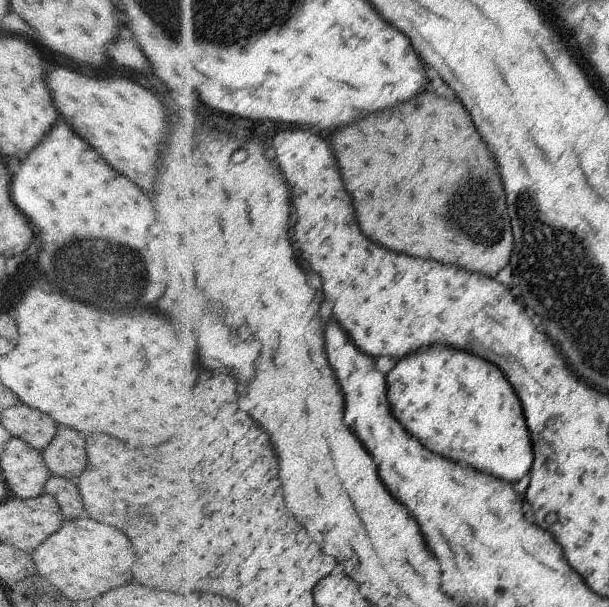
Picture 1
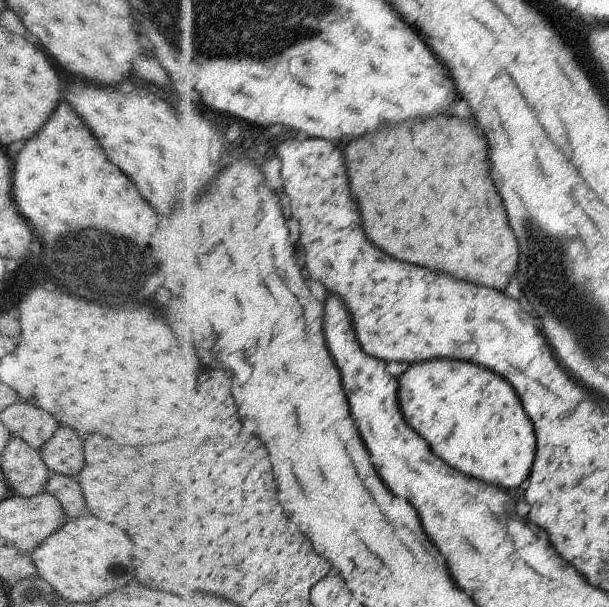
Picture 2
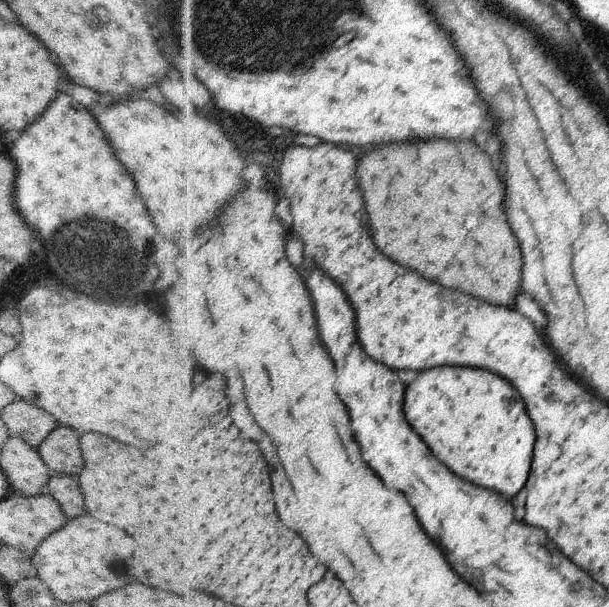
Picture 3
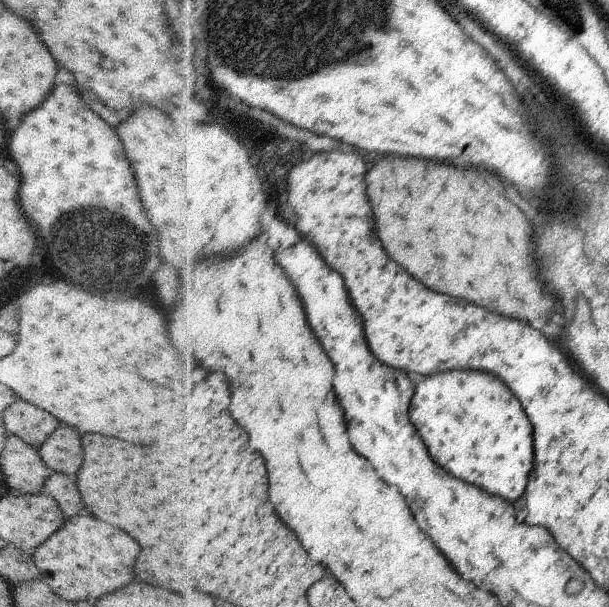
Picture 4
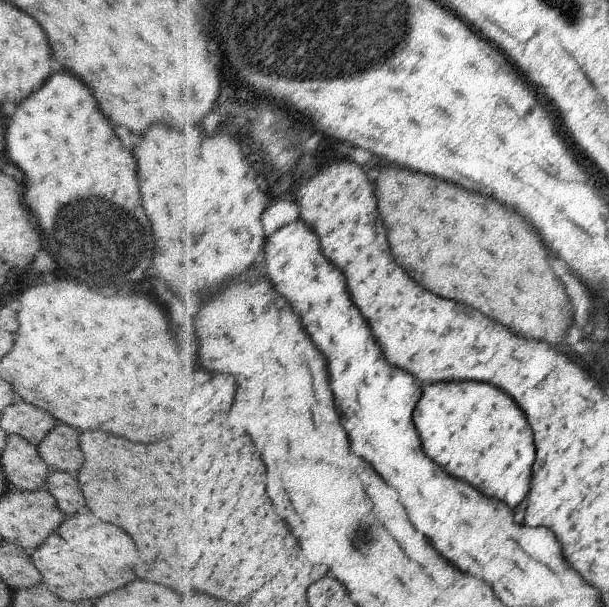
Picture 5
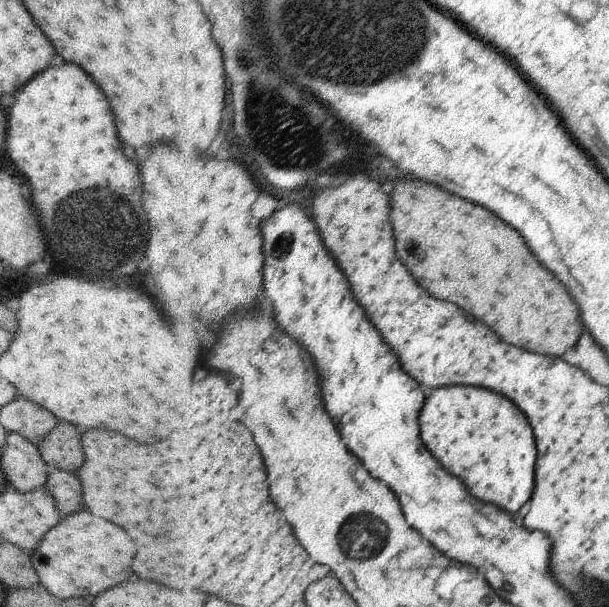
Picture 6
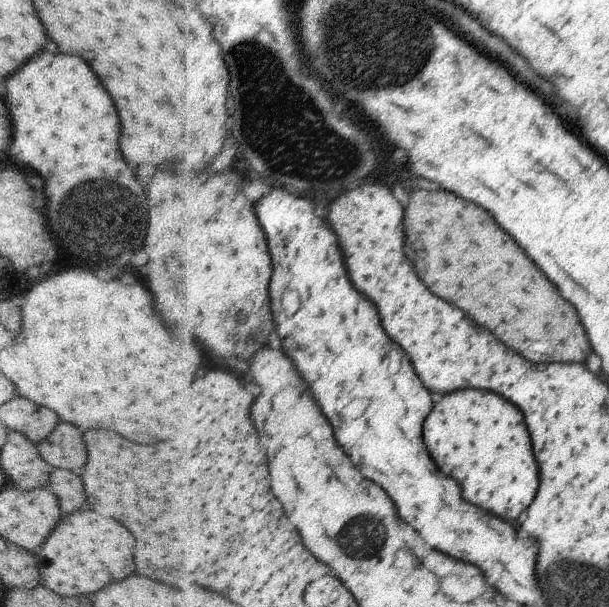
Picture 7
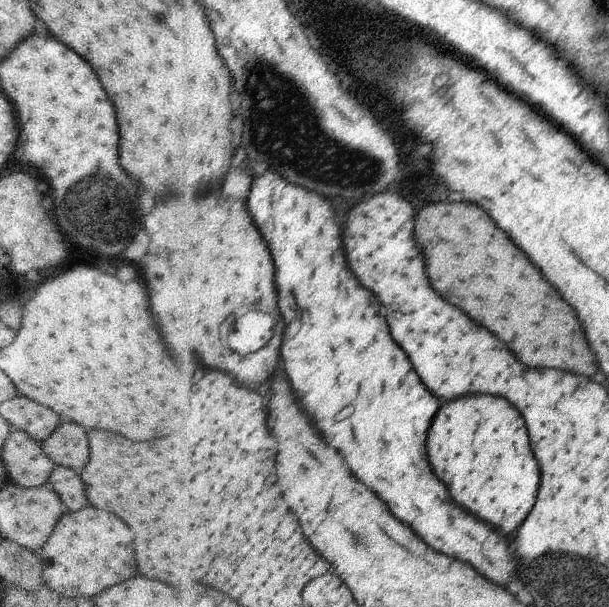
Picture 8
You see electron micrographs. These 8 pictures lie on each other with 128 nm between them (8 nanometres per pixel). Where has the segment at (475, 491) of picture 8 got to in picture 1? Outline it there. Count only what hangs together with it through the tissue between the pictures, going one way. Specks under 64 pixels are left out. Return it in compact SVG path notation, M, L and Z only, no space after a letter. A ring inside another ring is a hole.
M430 346L398 362L388 376L394 416L432 452L514 482L530 470L534 454L520 400L492 362L458 348Z

